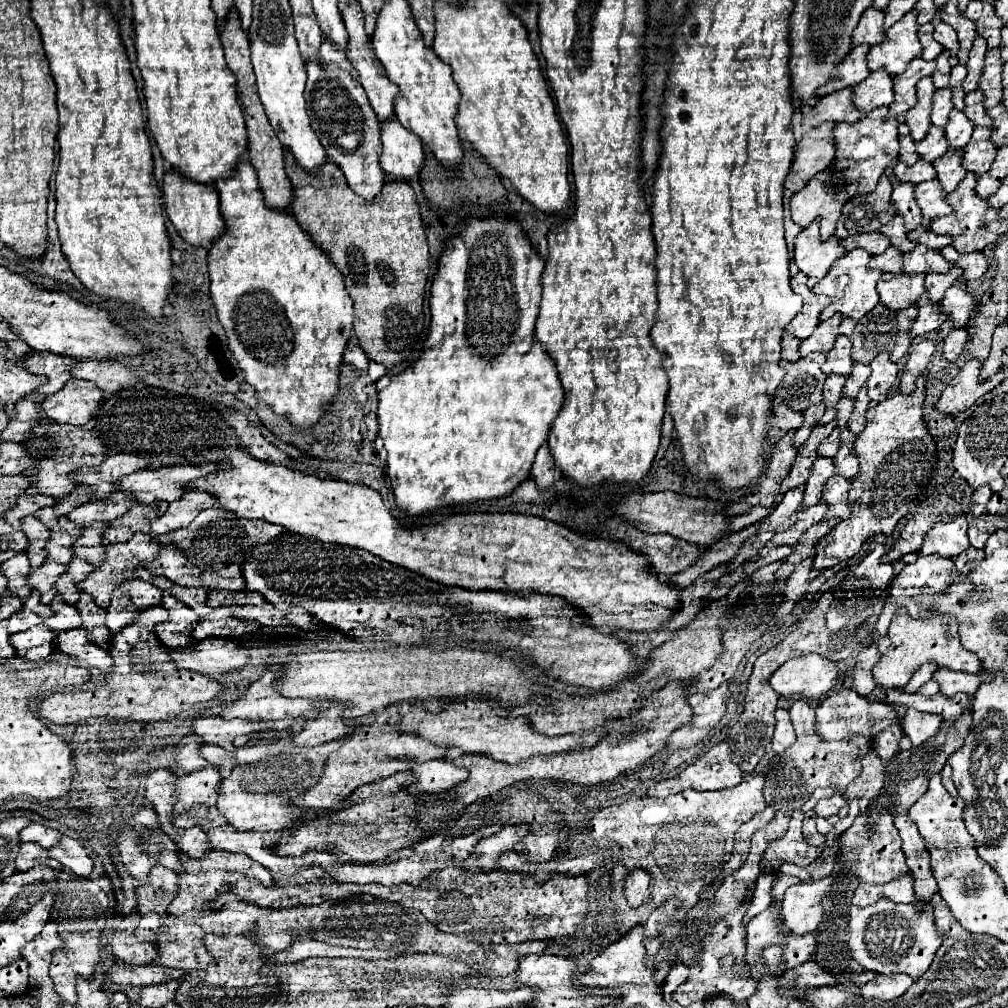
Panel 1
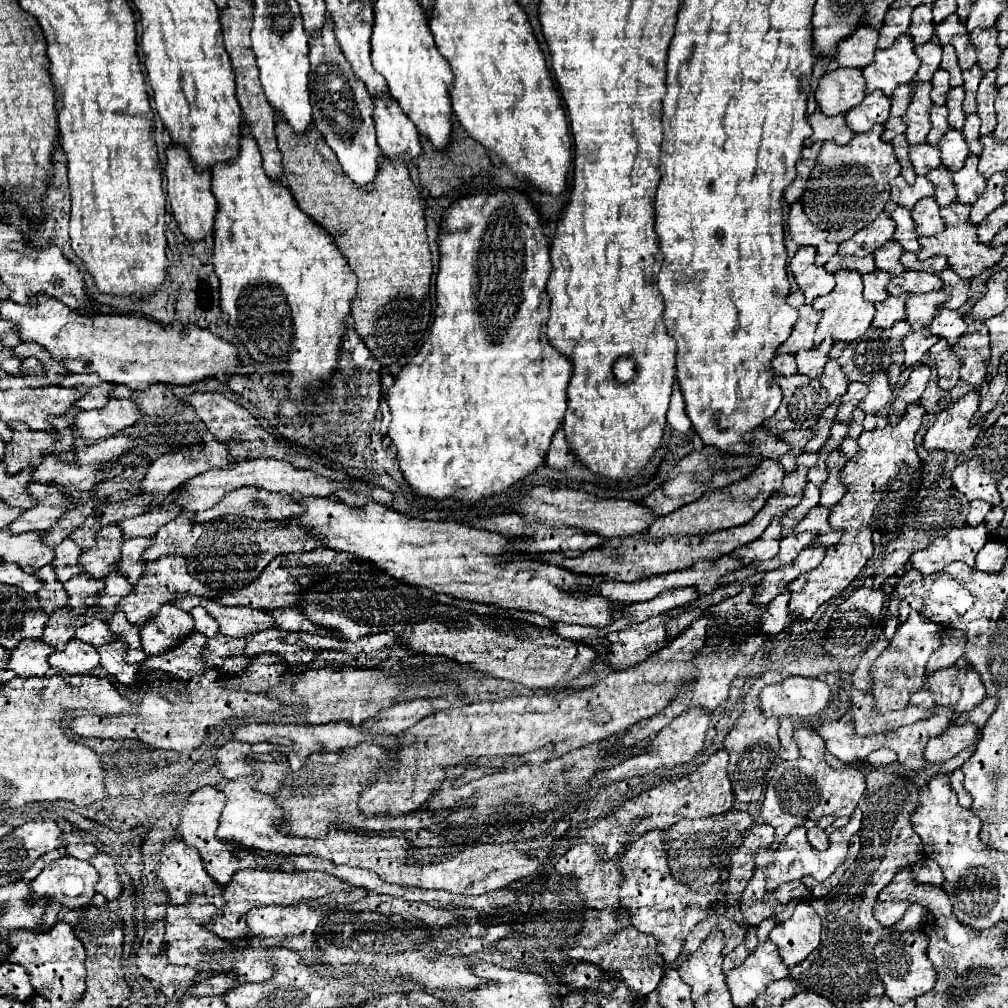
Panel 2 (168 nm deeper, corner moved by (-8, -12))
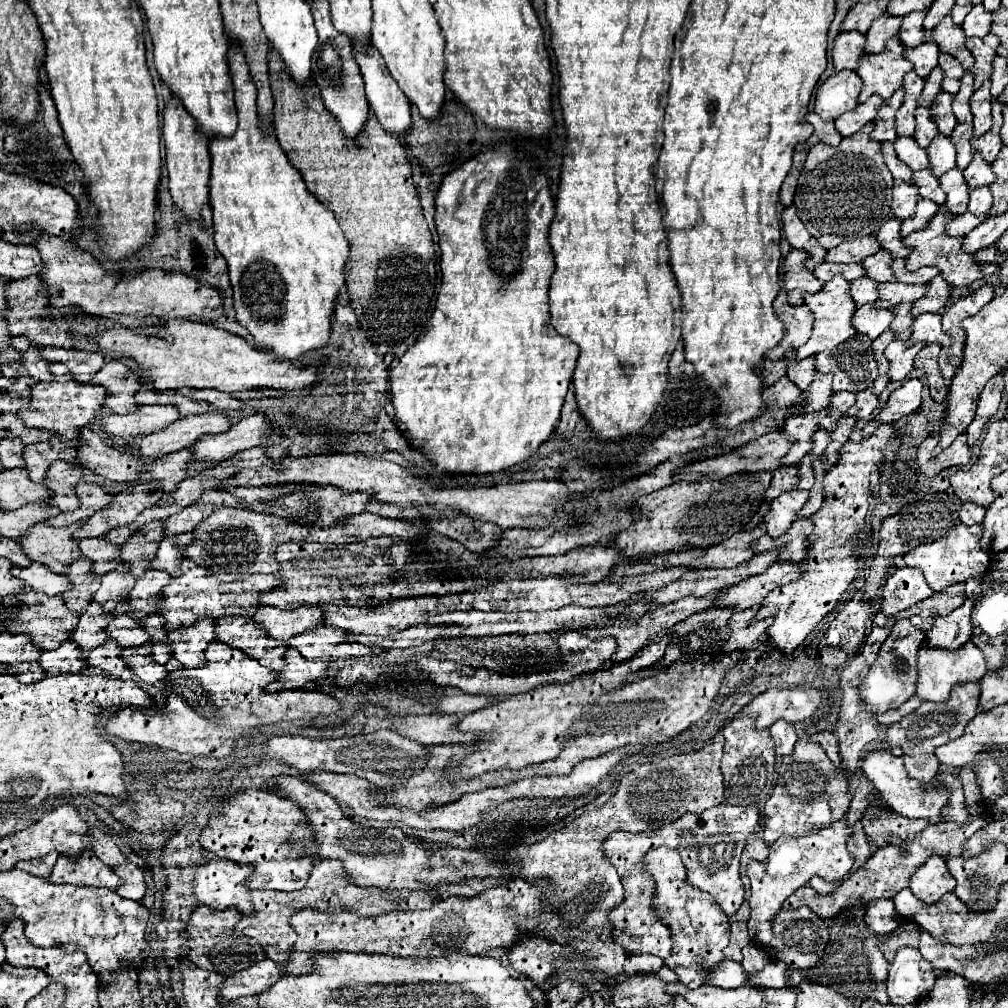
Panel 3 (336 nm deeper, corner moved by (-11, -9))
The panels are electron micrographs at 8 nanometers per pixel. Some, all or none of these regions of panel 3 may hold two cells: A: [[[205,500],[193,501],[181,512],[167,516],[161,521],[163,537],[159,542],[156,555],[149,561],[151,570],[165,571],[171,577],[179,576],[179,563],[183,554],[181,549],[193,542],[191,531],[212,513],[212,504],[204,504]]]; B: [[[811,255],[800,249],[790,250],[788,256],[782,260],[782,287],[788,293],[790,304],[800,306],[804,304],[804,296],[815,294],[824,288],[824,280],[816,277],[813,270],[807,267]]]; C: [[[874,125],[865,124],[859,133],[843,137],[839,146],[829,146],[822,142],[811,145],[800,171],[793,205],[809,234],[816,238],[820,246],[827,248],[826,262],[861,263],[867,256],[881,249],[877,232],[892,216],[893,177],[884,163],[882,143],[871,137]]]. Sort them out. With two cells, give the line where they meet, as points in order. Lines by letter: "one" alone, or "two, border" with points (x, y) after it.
A: two, border (190, 533), (185, 531), (163, 537)
B: one
C: two, border (876, 235), (870, 233), (851, 239), (844, 239), (838, 245), (828, 250)

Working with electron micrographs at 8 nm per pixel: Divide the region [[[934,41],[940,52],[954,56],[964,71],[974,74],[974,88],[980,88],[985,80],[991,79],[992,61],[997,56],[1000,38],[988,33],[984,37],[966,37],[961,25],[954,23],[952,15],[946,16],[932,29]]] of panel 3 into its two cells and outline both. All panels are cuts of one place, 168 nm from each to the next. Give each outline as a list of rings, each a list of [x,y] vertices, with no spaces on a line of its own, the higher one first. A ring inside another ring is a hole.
[[[952,15],[946,16],[932,29],[934,41],[938,44],[940,52],[945,52],[954,56],[962,64],[964,71],[971,71],[974,66],[974,56],[966,48],[965,32],[961,25],[954,23]]]
[[[992,33],[984,37],[967,37],[966,48],[972,52],[975,60],[971,69],[974,74],[975,89],[980,88],[985,80],[991,79],[992,61],[997,56],[998,45],[1000,45],[1000,38]]]

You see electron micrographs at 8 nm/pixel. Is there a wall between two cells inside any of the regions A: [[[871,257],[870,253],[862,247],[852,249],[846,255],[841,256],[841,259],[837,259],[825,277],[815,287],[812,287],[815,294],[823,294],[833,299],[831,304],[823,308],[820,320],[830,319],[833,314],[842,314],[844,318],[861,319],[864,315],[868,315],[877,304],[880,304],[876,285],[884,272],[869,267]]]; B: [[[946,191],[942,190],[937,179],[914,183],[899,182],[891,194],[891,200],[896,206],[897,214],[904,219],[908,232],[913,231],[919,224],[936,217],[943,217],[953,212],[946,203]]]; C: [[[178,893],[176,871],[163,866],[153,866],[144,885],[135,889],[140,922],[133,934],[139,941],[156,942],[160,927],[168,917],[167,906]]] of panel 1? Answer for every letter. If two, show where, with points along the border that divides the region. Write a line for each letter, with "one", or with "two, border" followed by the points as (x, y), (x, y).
A: one
B: two, border (914, 185), (913, 196), (920, 208), (923, 221)
C: one

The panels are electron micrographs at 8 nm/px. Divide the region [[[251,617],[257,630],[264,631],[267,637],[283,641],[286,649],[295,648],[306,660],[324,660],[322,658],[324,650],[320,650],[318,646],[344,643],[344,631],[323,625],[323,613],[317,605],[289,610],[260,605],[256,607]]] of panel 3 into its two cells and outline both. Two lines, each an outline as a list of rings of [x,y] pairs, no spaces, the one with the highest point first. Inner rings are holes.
[[[257,606],[251,615],[257,630],[278,641],[287,640],[301,632],[323,626],[323,613],[315,606],[280,610],[271,606]]]
[[[323,625],[309,631],[301,632],[297,636],[285,640],[286,649],[295,648],[306,660],[324,660],[322,652],[318,646],[324,644],[337,645],[344,643],[344,631]]]

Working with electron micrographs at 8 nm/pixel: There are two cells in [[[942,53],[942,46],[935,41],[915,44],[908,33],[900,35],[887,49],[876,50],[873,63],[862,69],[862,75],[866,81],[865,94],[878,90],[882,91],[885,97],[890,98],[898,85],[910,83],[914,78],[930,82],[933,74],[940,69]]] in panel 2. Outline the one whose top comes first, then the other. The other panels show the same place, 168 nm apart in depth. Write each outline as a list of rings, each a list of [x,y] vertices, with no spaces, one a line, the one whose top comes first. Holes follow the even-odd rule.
[[[905,33],[887,49],[876,50],[873,63],[862,69],[866,81],[865,94],[878,90],[890,98],[898,85],[916,78],[920,59],[914,51],[915,46],[911,36]]]
[[[928,41],[922,44],[916,44],[915,53],[920,59],[920,66],[916,73],[916,79],[924,82],[930,82],[933,74],[940,69],[942,61],[942,46],[935,41]]]

